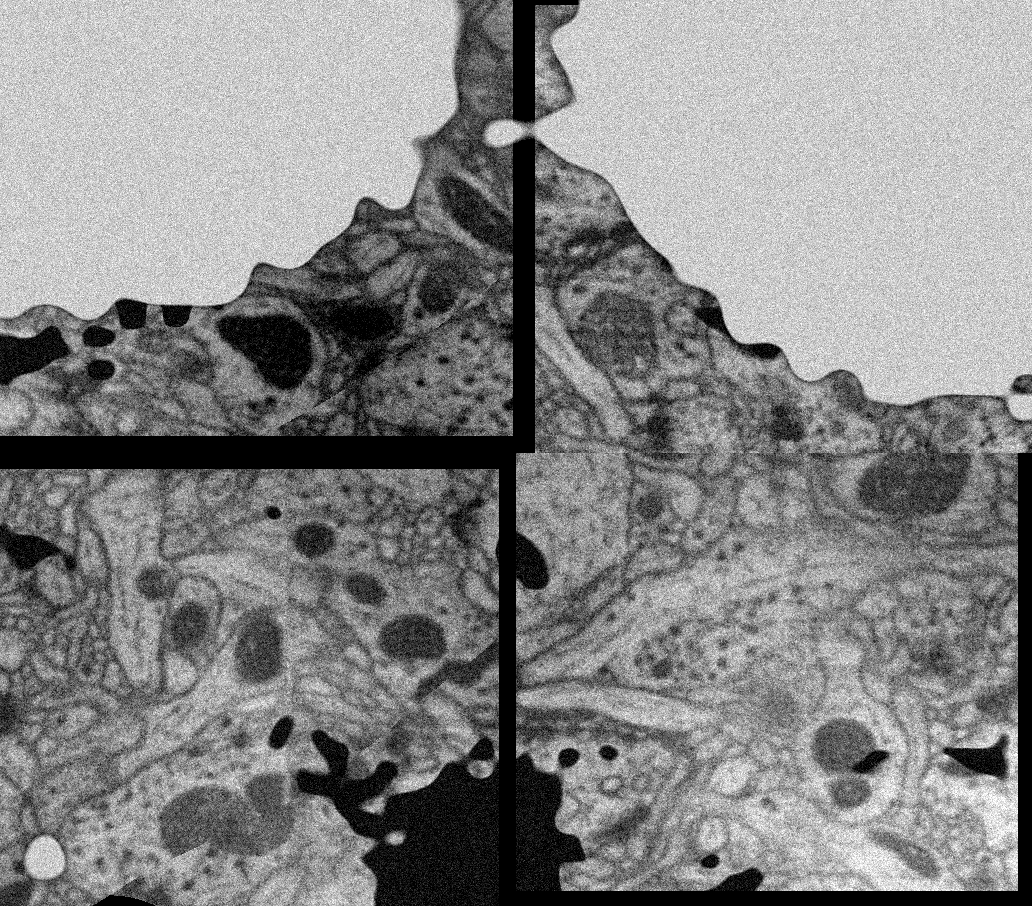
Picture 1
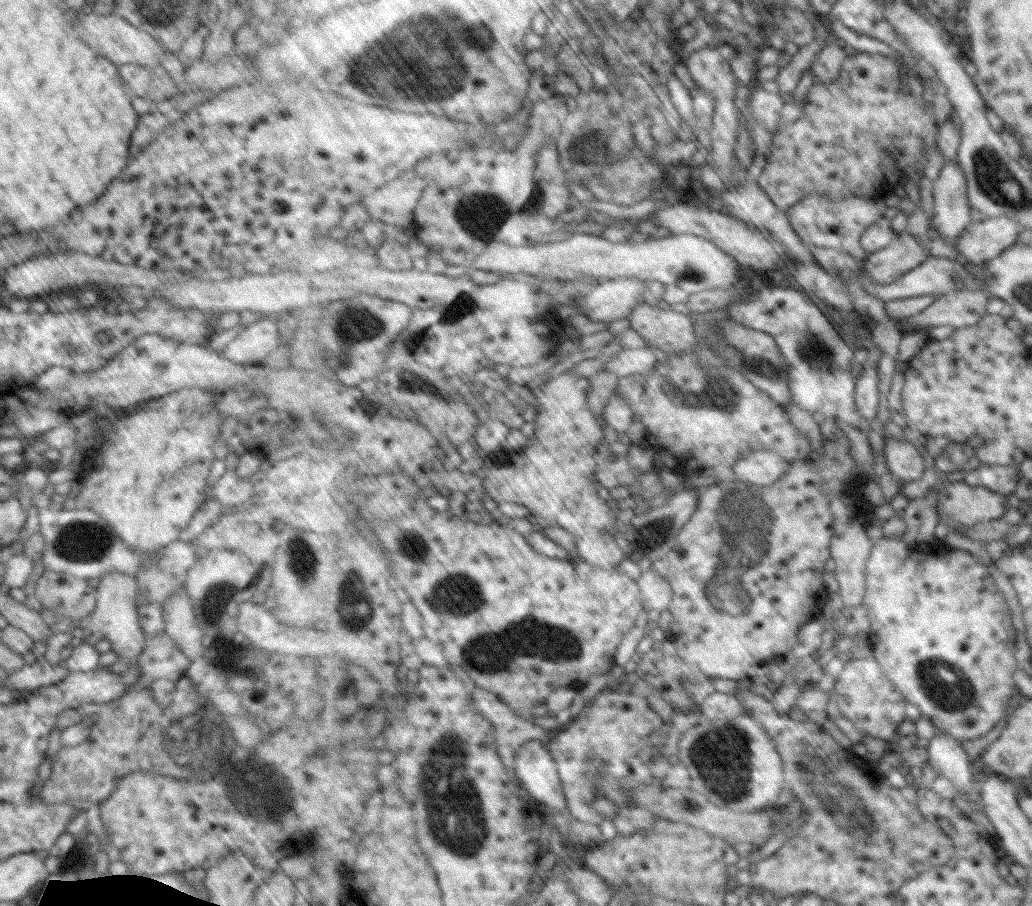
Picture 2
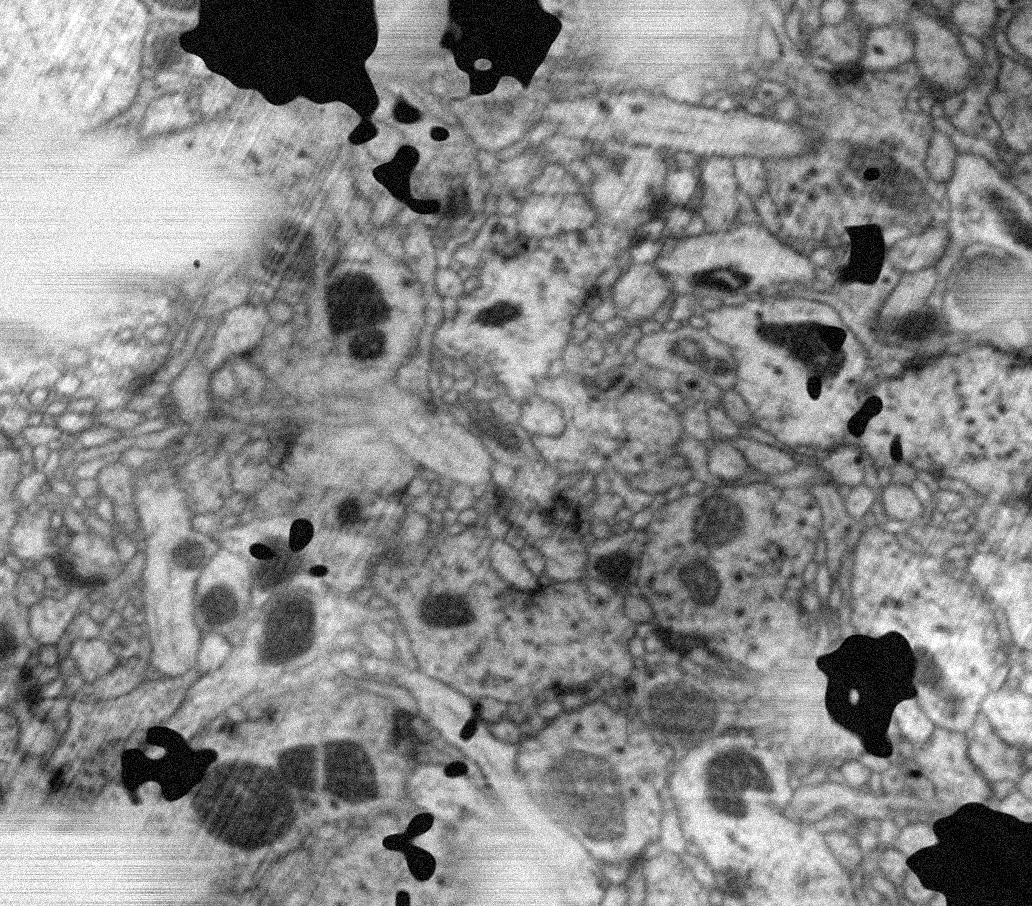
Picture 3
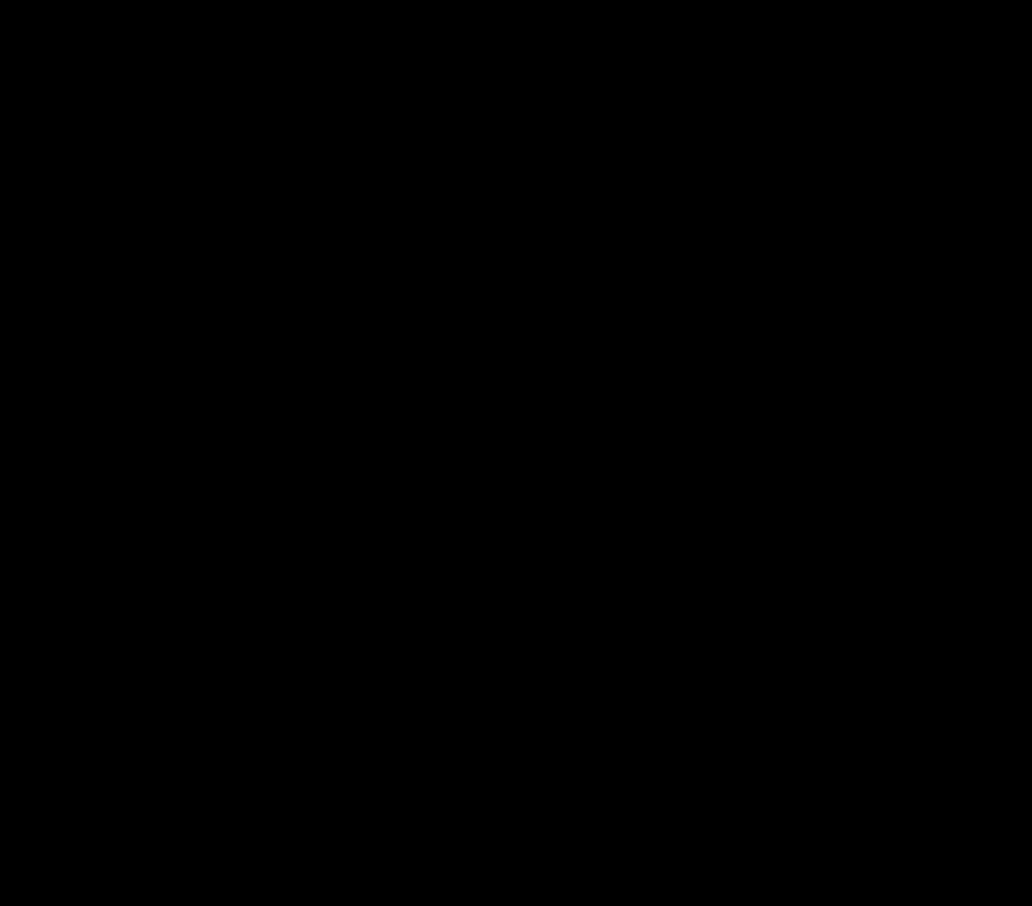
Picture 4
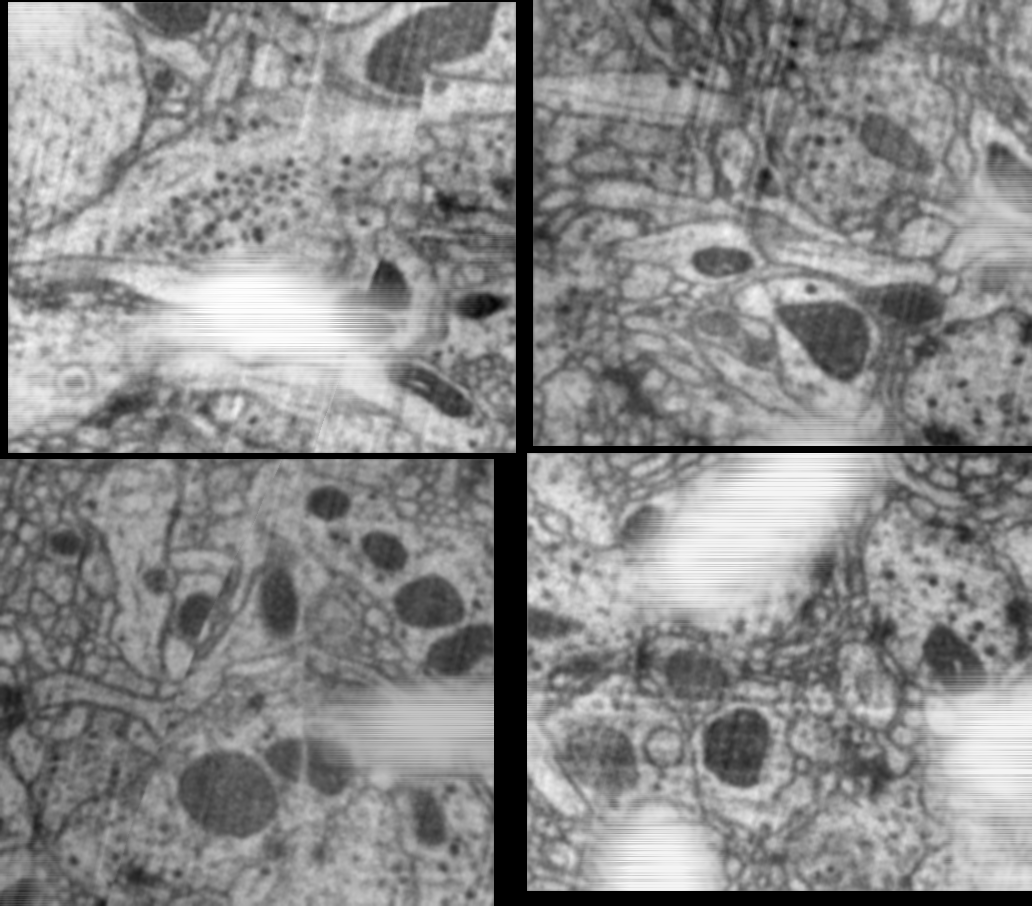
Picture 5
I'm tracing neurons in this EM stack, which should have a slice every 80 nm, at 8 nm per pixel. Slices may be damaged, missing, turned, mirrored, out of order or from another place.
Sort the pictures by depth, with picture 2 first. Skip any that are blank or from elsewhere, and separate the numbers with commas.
2, 5, 1, 3

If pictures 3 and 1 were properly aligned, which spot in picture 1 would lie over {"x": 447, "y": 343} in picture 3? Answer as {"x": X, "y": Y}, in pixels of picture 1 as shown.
{"x": 933, "y": 791}

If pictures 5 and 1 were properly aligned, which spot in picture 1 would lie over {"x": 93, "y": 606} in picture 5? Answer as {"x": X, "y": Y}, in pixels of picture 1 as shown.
{"x": 89, "y": 610}

